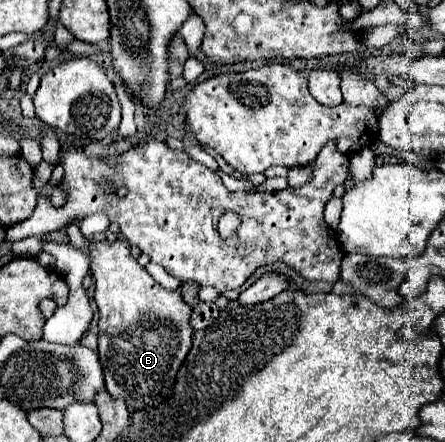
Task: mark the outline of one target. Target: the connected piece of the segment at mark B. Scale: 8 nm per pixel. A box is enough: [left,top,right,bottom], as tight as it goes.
[65,222,191,410]

